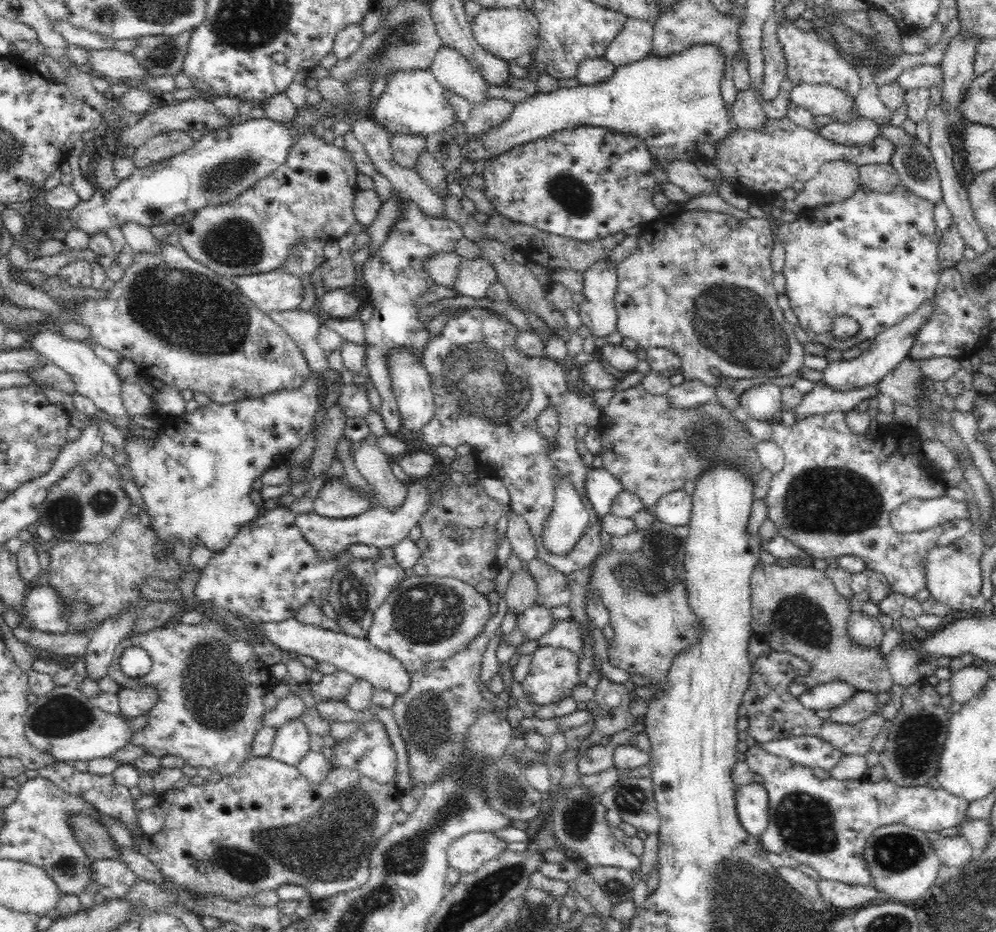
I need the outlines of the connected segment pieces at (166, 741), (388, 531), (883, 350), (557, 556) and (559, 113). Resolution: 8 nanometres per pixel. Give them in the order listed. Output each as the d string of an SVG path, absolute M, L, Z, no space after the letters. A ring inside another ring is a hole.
M204 616L199 625L182 623L156 627L146 632L134 633L119 642L114 658L109 662L107 675L119 686L152 685L160 693L158 704L154 704L154 708L150 708L146 714L149 716L146 726L135 732L132 743L144 746L146 752L157 757L176 755L184 758L186 764L197 768L206 766L222 777L236 774L246 760L253 757L250 748L254 736L264 725L264 695L271 688L271 675L268 666L252 651L250 645L230 637L235 632L237 631L232 628L222 629ZM131 646L140 646L151 656L152 664L148 674L132 678L122 672L119 663L121 654L125 648Z
M448 477L438 480L426 479L425 482L416 482L408 488L406 498L394 508L376 507L358 514L344 518L334 518L321 515L318 511L307 511L295 514L295 523L302 531L308 542L312 543L322 557L330 558L333 554L345 549L349 544L360 543L375 546L376 548L393 547L394 544L406 539L412 526L418 525L426 512L429 493L435 492L436 488L445 482L450 482Z
M933 298L928 300L928 302L924 302L916 312L912 312L902 322L899 322L896 327L884 330L881 334L878 334L876 339L872 340L872 346L866 352L862 352L858 358L830 362L828 367L822 372L820 385L828 385L828 387L832 387L836 391L846 393L847 391L859 390L859 388L877 384L882 376L886 376L902 360L909 357L910 348L912 348L916 338L916 331L920 328L920 323L931 314L932 307Z
M473 307L458 310L455 319L450 319L444 330L432 340L423 351L421 360L429 375L431 390L435 399L435 418L417 433L422 442L430 446L446 445L450 448L470 446L474 458L478 462L478 472L481 475L493 477L502 481L509 491L510 508L520 517L524 517L534 535L538 559L567 575L576 570L584 570L597 557L606 541L603 535L601 517L592 512L587 527L584 528L574 547L565 553L554 553L542 541L544 522L552 514L554 502L554 478L567 476L572 480L575 490L586 500L586 482L593 466L584 463L582 455L576 449L576 425L582 423L596 427L601 418L601 411L596 408L592 397L582 398L577 392L570 393L569 380L574 374L566 375L564 368L558 362L543 361L541 358L525 356L516 346L516 339L521 331L508 317L492 312L486 308ZM552 404L559 413L560 430L556 446L545 448L545 440L538 434L536 418L544 408Z
M698 44L670 58L648 56L626 66L617 66L610 78L599 83L571 88L559 87L549 93L538 92L534 97L516 103L510 118L504 124L500 124L498 129L489 131L478 141L470 138L472 141L465 146L464 157L469 156L473 161L488 160L516 146L532 145L538 140L545 140L562 130L573 130L577 126L599 126L618 133L638 136L665 168L669 160L688 159L684 153L687 148L695 150L694 145L700 142L716 144L718 140L726 138L726 134L730 134L730 130L733 129L729 109L720 95L719 80L723 66L724 54L720 48L710 44Z

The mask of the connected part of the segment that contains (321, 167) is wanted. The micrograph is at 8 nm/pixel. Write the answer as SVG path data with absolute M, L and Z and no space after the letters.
M308 127L308 130L304 130L300 136L297 138L297 144L290 147L286 162L276 170L274 174L270 174L268 178L256 182L254 186L245 190L236 200L228 202L228 204L222 204L222 206L208 206L208 208L202 208L199 210L191 221L183 222L179 228L179 236L182 248L188 253L191 259L196 260L196 262L202 263L207 266L210 270L217 272L225 277L247 275L252 273L260 273L271 271L282 263L285 263L287 259L288 251L290 247L297 243L298 239L302 237L326 237L329 240L337 240L343 234L350 231L350 228L356 224L356 215L354 214L354 200L357 191L357 164L354 161L354 157L350 155L350 151L346 147L339 148L334 146L331 142L327 142L323 136L316 136L316 134Z

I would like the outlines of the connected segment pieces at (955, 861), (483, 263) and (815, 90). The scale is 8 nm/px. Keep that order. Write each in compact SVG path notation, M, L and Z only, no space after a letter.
M962 836L942 837L933 842L933 846L942 865L951 866L956 870L976 858L974 848Z
M484 257L476 258L474 260L461 258L460 270L458 270L458 278L456 278L456 283L459 285L458 293L460 295L472 296L474 299L484 298L486 297L488 288L496 281L496 269L494 269L494 265Z
M802 82L788 92L788 100L796 106L807 108L814 116L835 114L842 122L855 119L857 106L855 99L830 84L808 84Z

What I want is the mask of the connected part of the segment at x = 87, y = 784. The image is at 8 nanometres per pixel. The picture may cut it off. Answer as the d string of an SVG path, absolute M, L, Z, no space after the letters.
M57 761L56 764L46 766L46 768L39 768L31 773L31 775L47 778L60 788L60 790L68 794L77 795L78 798L83 798L101 813L118 819L126 829L139 826L134 800L131 797L129 789L126 786L118 784L112 775L98 776L90 774L88 771L80 772L70 762L63 763L62 761Z

